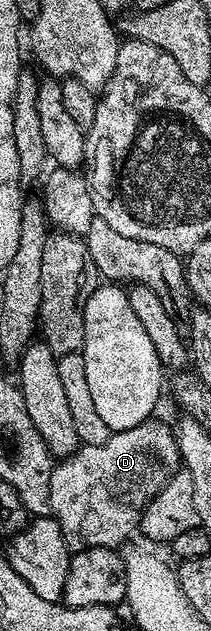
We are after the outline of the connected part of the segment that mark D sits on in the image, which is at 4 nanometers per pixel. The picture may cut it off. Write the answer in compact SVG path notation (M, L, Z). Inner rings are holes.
M157 418L145 420L139 426L131 426L131 430L123 430L110 434L107 442L103 442L103 446L91 446L90 444L81 444L76 452L64 458L58 459L51 470L51 482L49 483L49 512L59 522L59 530L63 532L63 538L68 542L70 549L80 550L83 548L112 548L124 545L132 532L138 531L141 523L141 511L151 503L154 498L163 490L163 486L173 477L173 473L178 471L181 464L181 453L177 451L177 438L172 427L169 428L165 424L160 424Z

